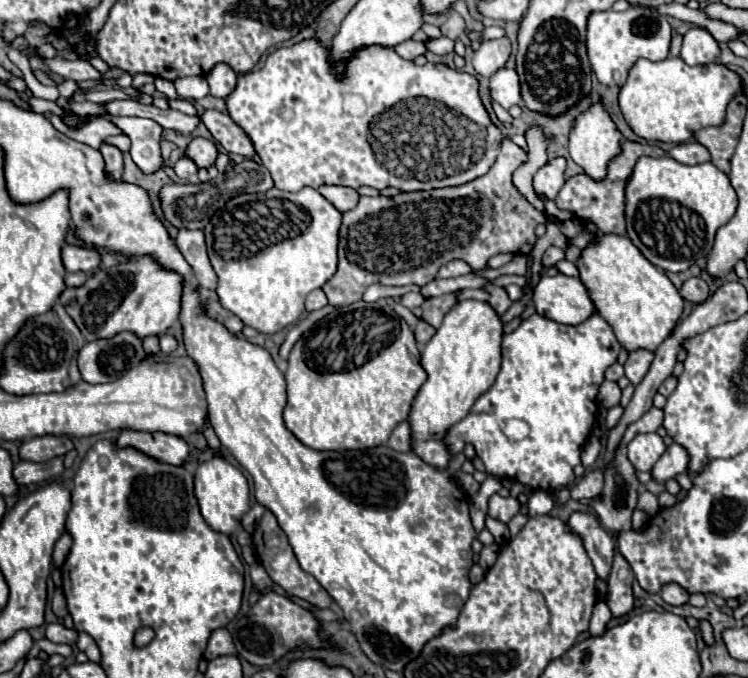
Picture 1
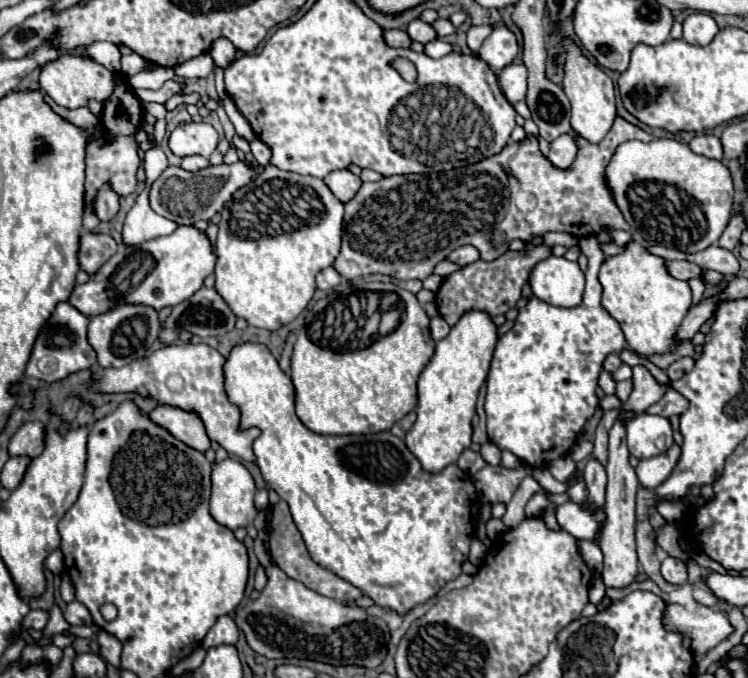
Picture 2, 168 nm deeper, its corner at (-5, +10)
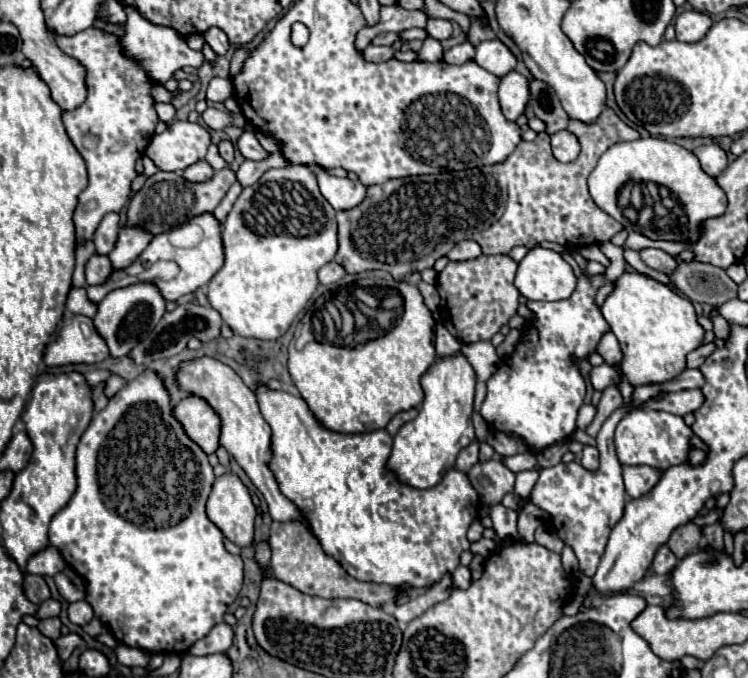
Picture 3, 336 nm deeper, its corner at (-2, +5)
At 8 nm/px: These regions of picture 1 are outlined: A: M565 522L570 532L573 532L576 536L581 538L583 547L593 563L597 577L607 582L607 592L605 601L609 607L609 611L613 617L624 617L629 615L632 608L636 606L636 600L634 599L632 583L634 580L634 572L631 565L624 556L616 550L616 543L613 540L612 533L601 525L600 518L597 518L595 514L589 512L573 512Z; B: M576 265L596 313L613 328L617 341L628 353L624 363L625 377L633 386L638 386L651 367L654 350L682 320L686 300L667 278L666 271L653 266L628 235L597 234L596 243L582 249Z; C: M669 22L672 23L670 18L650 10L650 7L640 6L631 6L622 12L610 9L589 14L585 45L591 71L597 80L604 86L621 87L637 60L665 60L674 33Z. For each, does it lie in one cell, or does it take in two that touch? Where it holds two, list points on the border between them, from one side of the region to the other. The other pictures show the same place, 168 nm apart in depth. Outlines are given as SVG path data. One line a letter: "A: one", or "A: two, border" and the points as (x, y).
A: two, border (615, 548), (611, 564), (607, 580)
B: two, border (627, 352), (640, 348), (649, 349), (653, 352)
C: one

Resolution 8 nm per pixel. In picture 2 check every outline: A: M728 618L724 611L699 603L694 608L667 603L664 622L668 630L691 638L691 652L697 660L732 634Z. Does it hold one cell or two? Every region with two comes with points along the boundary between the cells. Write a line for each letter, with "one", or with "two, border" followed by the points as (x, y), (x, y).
A: one

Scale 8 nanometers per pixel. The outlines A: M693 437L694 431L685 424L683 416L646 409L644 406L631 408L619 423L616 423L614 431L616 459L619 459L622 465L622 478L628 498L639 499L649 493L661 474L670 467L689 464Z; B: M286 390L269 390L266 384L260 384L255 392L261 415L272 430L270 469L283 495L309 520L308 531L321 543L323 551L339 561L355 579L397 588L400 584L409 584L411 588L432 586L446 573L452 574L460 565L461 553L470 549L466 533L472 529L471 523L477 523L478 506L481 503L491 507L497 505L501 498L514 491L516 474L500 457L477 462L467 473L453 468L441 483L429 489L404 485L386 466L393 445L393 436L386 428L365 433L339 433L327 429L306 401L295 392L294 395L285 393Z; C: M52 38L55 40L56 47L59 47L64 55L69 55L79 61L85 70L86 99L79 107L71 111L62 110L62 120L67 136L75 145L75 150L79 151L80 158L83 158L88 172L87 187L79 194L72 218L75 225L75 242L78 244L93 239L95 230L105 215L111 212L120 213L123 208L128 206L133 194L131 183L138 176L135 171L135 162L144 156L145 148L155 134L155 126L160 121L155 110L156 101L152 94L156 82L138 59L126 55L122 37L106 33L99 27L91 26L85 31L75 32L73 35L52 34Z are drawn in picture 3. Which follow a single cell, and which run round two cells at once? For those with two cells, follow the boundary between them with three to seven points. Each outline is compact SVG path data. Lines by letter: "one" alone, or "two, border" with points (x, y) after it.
A: two, border (622, 466), (624, 464), (642, 464), (652, 466), (661, 473)
B: two, border (467, 473), (467, 477), (472, 487), (478, 493), (481, 502)
C: one

